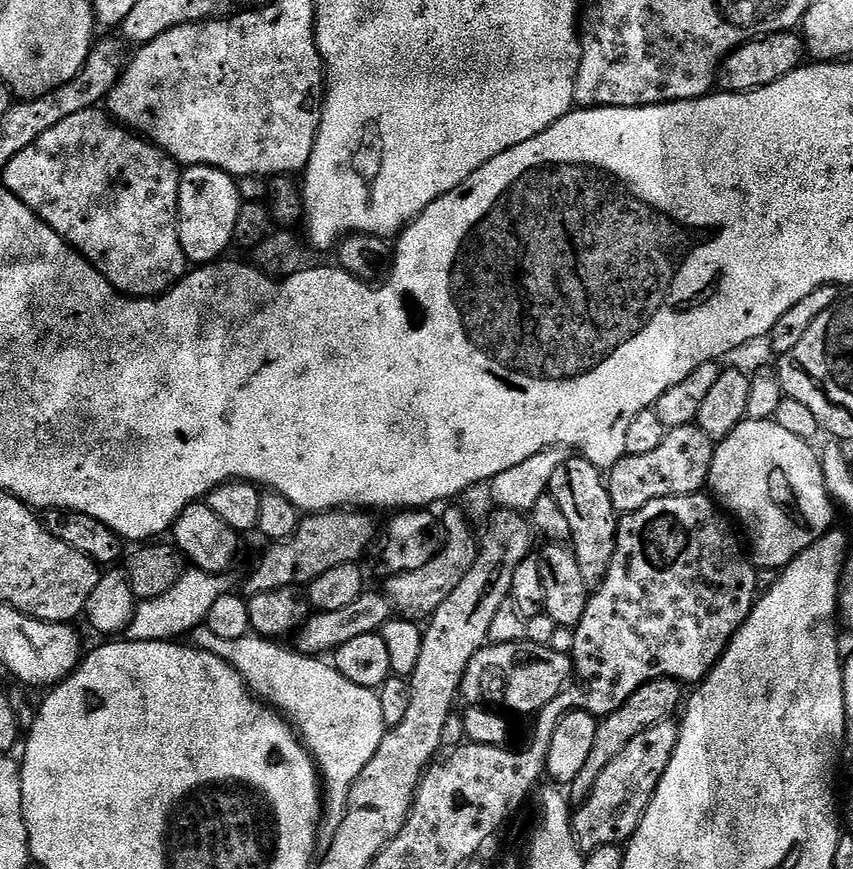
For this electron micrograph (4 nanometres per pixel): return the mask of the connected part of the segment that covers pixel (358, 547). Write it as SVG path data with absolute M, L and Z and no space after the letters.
M346 508L305 515L293 536L267 545L268 549L261 554L260 561L253 566L244 584L243 595L251 598L275 588L300 588L334 566L363 561L364 551L373 547L378 532L378 524L376 528L375 522L368 516L371 515L367 511Z

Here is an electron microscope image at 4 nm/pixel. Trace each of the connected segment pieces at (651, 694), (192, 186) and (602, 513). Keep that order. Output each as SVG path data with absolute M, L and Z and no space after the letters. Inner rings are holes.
M662 679L644 684L637 692L630 694L630 698L620 709L603 717L597 723L590 758L586 758L578 778L574 778L574 782L570 785L570 796L573 801L583 802L587 798L594 782L598 782L598 774L602 774L602 770L606 770L606 766L610 766L610 762L614 762L614 758L618 758L618 754L622 754L622 750L626 750L626 746L630 746L630 742L634 742L638 734L642 734L642 730L650 730L650 726L677 715L681 707L680 691L682 685L679 680ZM676 707L678 707L677 712Z
M193 164L181 171L176 225L188 261L196 266L207 266L219 261L225 255L223 252L233 247L234 226L238 223L241 203L237 177L229 172L205 164Z
M573 455L565 464L558 466L558 470L554 470L550 494L558 506L562 506L562 514L566 514L566 522L570 524L570 547L582 578L590 586L599 586L606 578L614 558L618 523L618 513L610 502L608 486L601 469L595 468L581 455Z

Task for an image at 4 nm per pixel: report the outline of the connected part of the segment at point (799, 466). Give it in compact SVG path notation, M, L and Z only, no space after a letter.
M772 418L745 419L743 424L715 445L707 487L718 501L719 507L724 510L729 508L736 515L737 522L744 527L744 532L752 543L750 559L757 569L787 569L798 554L812 546L814 536L808 532L823 534L833 525L831 522L834 501L826 490L820 456L812 447L809 441L794 438L794 434L782 430L782 426L778 426Z

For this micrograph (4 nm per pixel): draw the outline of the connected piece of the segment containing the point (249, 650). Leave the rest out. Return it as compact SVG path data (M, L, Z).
M194 567L181 571L166 594L137 603L134 618L130 618L124 627L123 639L130 642L176 642L193 631L191 643L195 647L222 657L244 680L253 696L287 717L304 741L322 777L322 796L326 801L322 832L331 838L344 821L352 783L362 770L366 770L366 762L374 758L384 737L386 725L382 718L382 702L373 689L354 686L354 682L342 678L327 659L303 656L291 647L283 648L280 645L283 643L275 639L255 634L242 638L218 638L214 630L201 626L207 621L210 606L230 591L228 578L224 574L203 572Z

